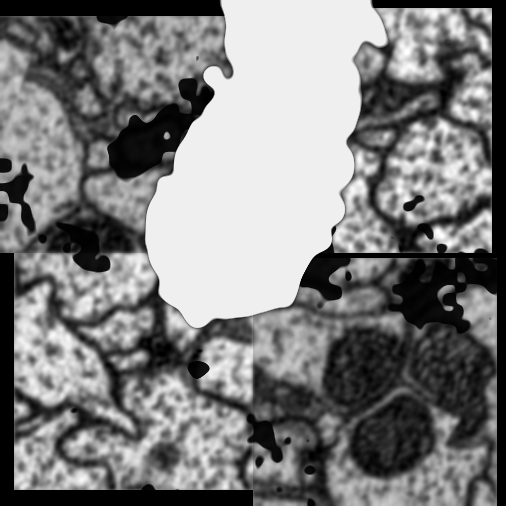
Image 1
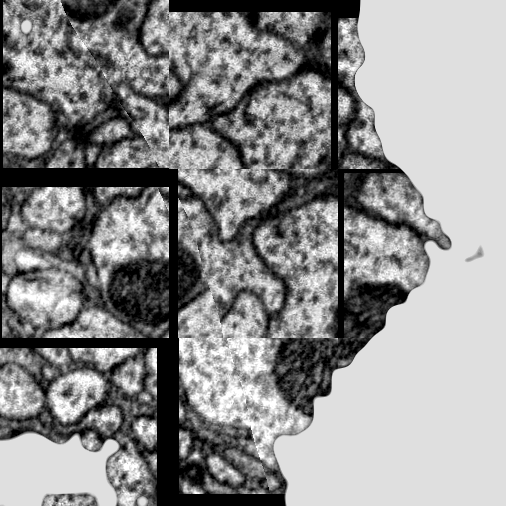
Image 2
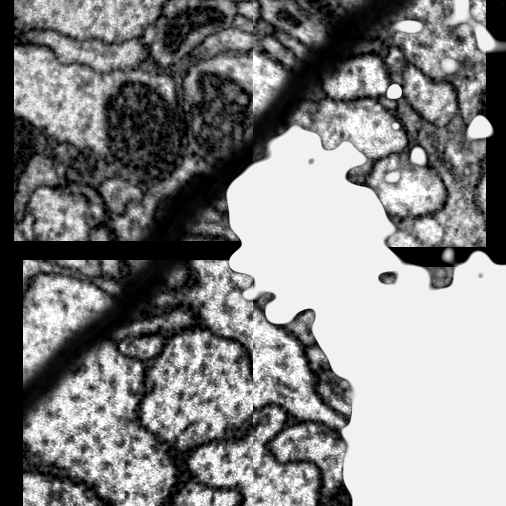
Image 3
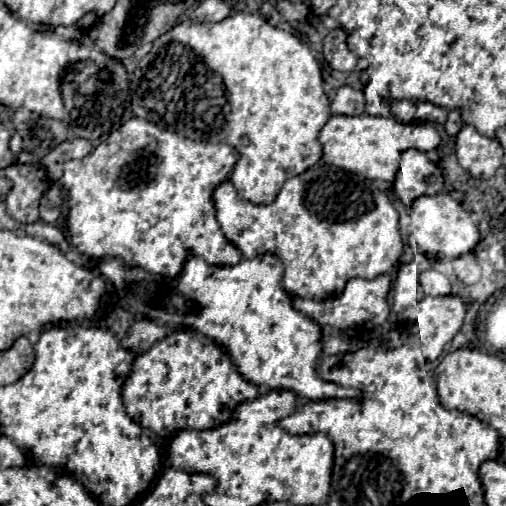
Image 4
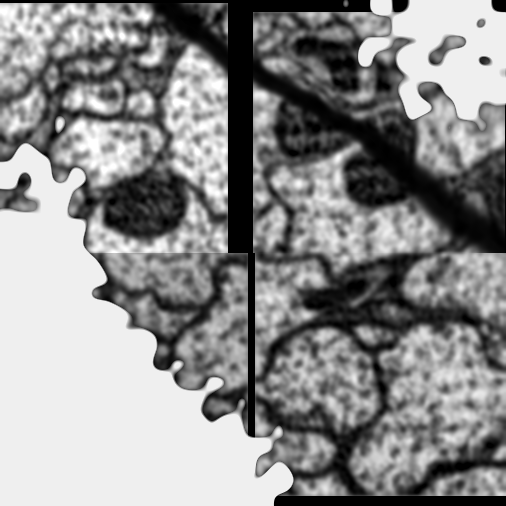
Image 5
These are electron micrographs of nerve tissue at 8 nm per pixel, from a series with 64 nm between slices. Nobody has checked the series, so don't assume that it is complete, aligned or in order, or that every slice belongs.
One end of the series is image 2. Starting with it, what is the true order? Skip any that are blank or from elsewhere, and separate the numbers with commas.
2, 1, 3, 5, 4

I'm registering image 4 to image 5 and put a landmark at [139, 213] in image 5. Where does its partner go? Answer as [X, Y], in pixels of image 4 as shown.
[347, 205]

